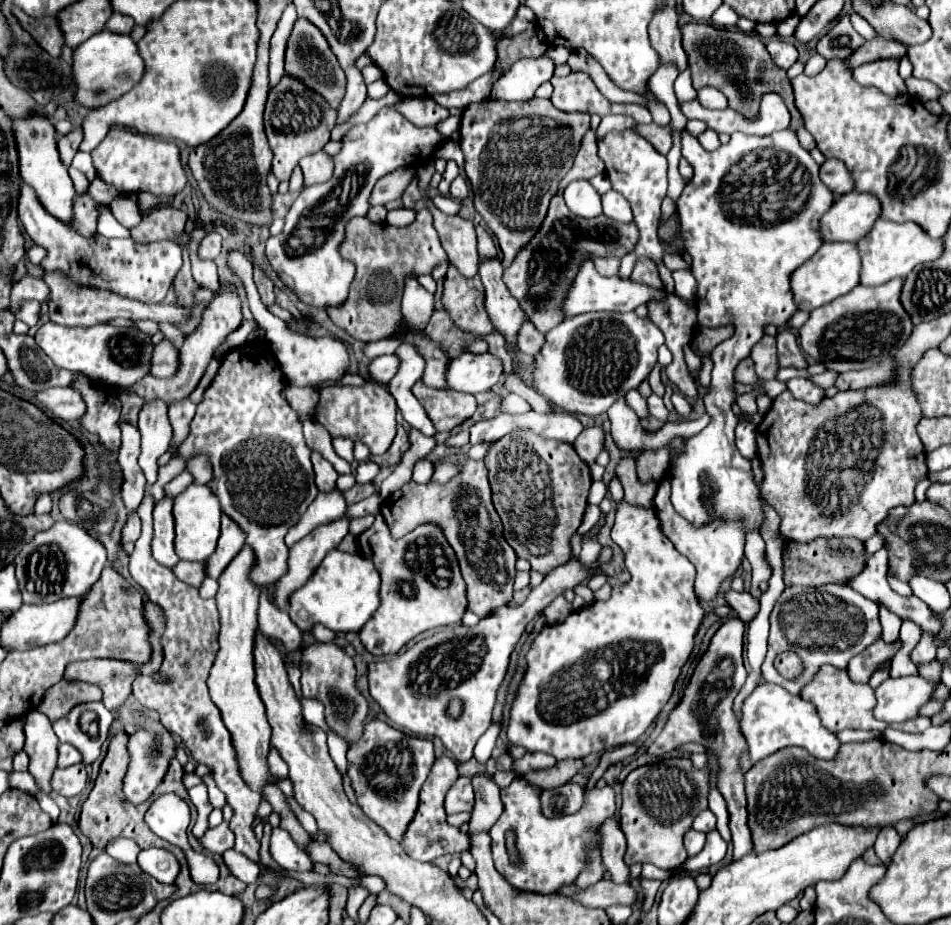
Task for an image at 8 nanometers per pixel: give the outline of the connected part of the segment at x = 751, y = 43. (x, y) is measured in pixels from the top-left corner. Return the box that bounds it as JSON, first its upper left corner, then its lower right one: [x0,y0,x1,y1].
[681,22,805,136]

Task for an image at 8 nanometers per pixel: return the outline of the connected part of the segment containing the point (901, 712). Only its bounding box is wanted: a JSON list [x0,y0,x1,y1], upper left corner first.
[873,676,933,724]

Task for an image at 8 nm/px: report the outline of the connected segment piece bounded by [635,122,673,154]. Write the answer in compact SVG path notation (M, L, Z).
M635 124L635 130L643 134L659 154L667 154L673 146L673 136L671 136L671 126L657 126L657 124Z

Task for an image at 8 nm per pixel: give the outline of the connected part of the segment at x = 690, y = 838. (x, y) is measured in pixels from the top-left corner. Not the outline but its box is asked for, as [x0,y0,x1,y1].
[684,830,705,857]

